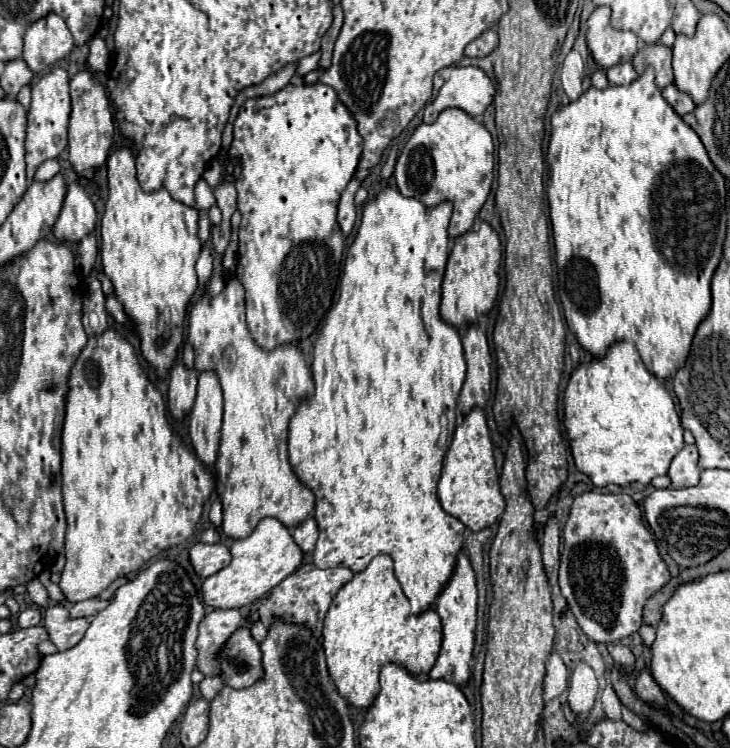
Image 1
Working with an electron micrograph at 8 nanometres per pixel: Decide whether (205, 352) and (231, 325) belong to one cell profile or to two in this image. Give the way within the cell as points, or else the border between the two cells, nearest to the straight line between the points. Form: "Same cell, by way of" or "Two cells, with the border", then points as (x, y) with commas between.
Same cell, by way of (216, 334)

